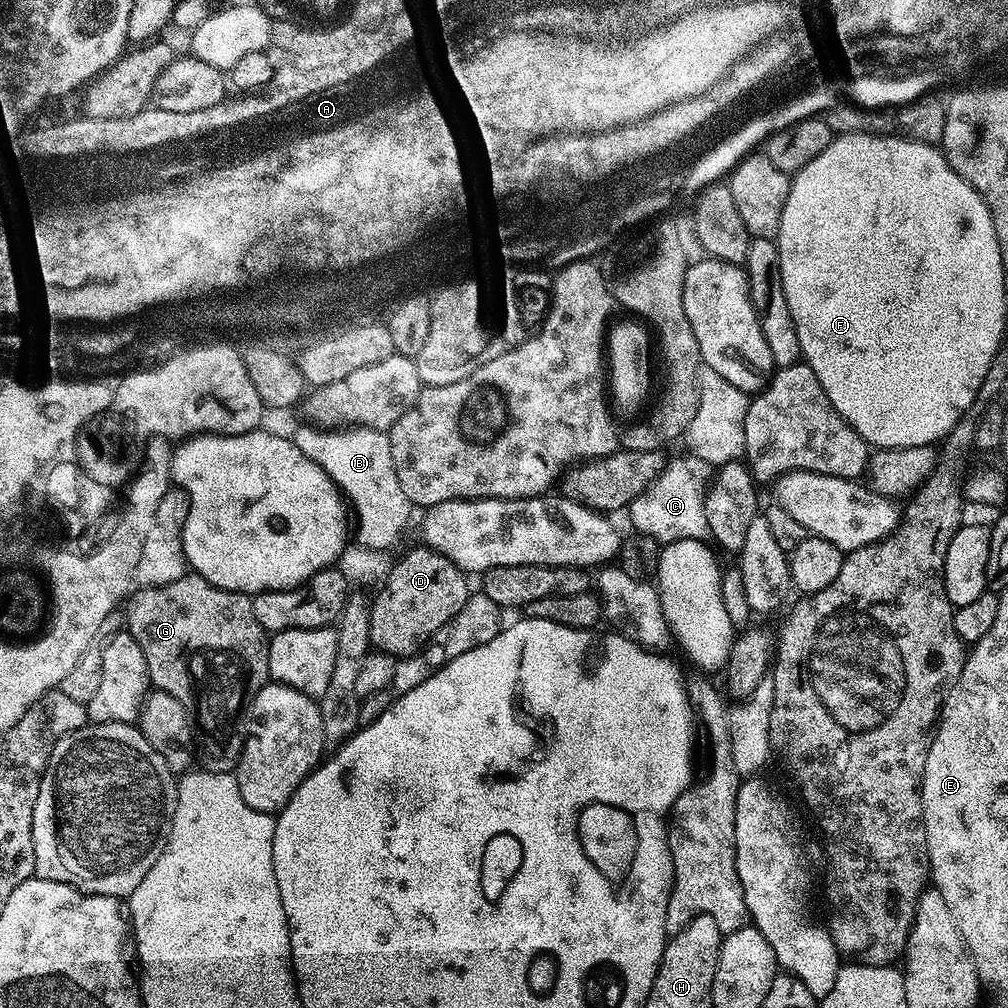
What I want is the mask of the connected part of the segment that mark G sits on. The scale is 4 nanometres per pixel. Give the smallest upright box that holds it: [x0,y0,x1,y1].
[126,574,269,702]

